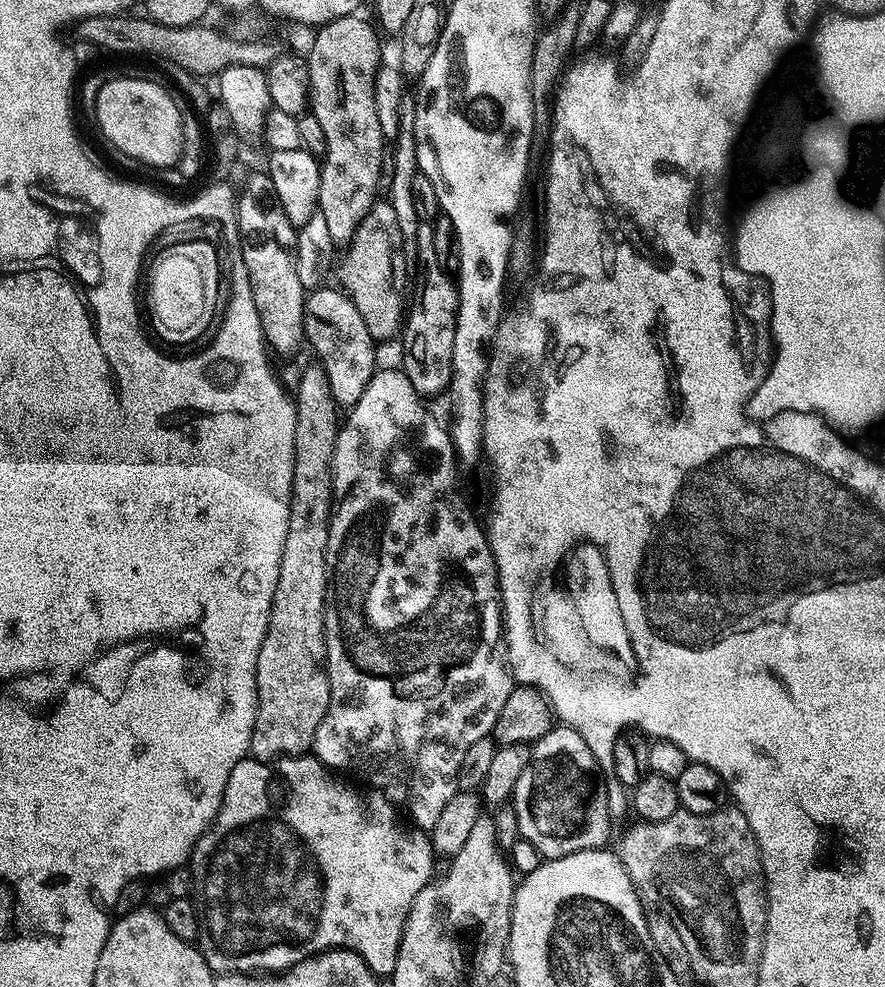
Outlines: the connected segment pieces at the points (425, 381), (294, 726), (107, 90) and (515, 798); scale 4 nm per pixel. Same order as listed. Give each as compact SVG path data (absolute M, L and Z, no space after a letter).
M420 222L417 226L416 260L420 264L420 285L416 297L411 297L406 308L406 319L402 329L404 340L404 365L402 371L410 378L414 390L421 397L436 396L447 389L452 377L452 351L460 294L453 277L438 266L434 255L434 230L431 223Z
M319 366L308 368L300 376L300 386L294 391L294 403L296 406L296 466L294 468L294 478L292 479L292 505L290 506L290 522L288 523L288 533L286 534L286 546L282 552L282 562L280 563L280 573L278 574L278 586L274 592L274 602L272 603L272 614L266 638L262 642L262 650L258 650L258 670L256 671L256 721L252 731L251 755L255 759L265 762L275 762L281 758L291 758L307 753L312 746L312 739L322 722L322 718L328 712L330 702L330 682L328 681L328 669L325 667L324 659L324 609L328 599L328 567L324 551L328 541L328 525L332 519L334 501L332 498L332 455L336 449L336 436L340 433L342 423L341 417L336 417L338 405L336 399L332 397L330 382L326 378L324 369Z
M120 76L117 80L108 80L96 92L96 124L100 127L100 132L121 152L124 156L129 156L132 160L141 160L144 164L149 164L152 168L168 168L179 165L182 146L184 145L184 135L182 134L182 114L180 113L181 105L176 104L176 100L160 84L155 84L152 80L139 80L136 76Z
M554 726L545 734L542 739L537 740L531 745L532 757L526 766L526 770L522 770L522 778L518 778L516 788L512 791L512 799L510 801L512 808L516 812L518 818L518 830L520 831L520 839L530 842L530 846L534 846L534 850L538 850L538 854L544 860L557 860L566 854L574 854L582 850L590 850L591 848L604 848L607 845L608 835L612 832L613 813L608 810L609 789L604 789L602 773L598 762L594 758L594 754L590 750L590 746L586 746L586 738L582 738L582 734L578 734L571 726Z

